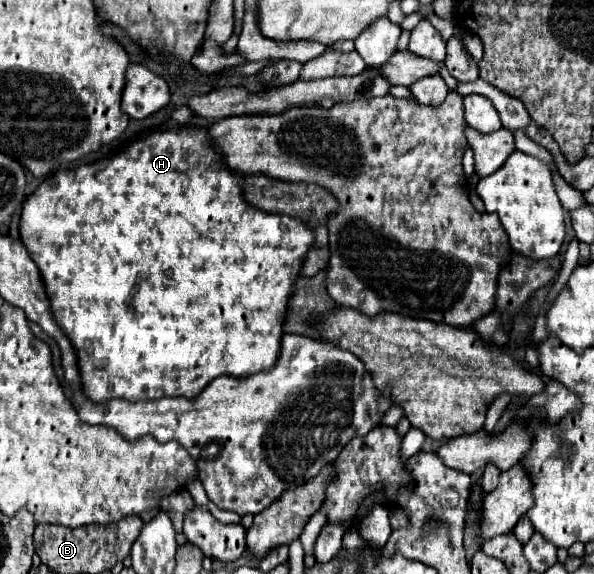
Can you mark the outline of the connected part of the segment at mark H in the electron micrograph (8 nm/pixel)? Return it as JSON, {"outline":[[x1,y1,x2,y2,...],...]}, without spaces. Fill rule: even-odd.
{"outline":[[183,128,179,132,175,130,163,130,163,132,151,132,147,136,141,136,137,140,133,140,127,148,123,148,119,154,115,154,113,158,107,158,103,162,95,162,95,164,81,164,77,168,67,168,67,170,57,170,53,174,49,174,37,188,33,194,27,196,25,204,23,204,23,214,21,214,21,222,19,222,19,236,21,236,21,242,25,244,25,248,29,250,29,256,33,258,33,262,37,264,39,268,39,274,41,274,41,280,43,280,43,286,45,286,45,294,49,298,49,306,51,306,51,314,57,322,57,326,61,328,61,332,69,338,75,354,77,354,77,368,79,368,79,384,81,384,81,392,87,396,87,400,93,400,93,402,101,402,101,400,109,400,109,398,125,398,125,400,157,400,157,398,173,398,173,396,185,396,185,398,191,398,191,396,197,396,213,378,221,376,221,374,231,374,231,376,249,376,249,374,255,374,255,372,261,372,261,370,269,370,273,368,273,364,277,362,279,358,279,348,281,348,281,336,283,336,283,318,285,318,285,308,287,308,287,302,289,302,289,294,293,290,293,284,295,284,295,278,301,270,301,264,305,260,305,254,307,250,311,248,311,242,313,242,313,232,309,228,305,228,305,224,293,216,285,216,285,214,269,214,269,212,263,212,259,208,253,208,245,202,243,198,243,178,235,172,231,172,225,162,223,162,223,156,213,148,213,142,209,140,209,134,207,134,207,128],[99,362,105,362,105,368,97,368]]}

